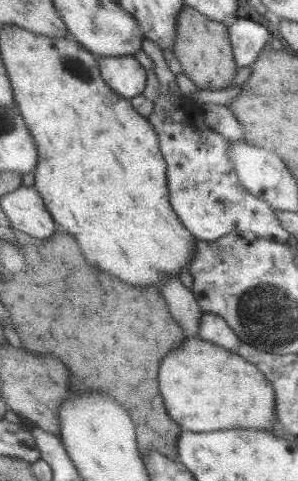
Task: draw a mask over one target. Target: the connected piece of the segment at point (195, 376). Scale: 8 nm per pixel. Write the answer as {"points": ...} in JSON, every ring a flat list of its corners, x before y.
{"points":[[199,336,186,337,178,349,170,351,160,365,160,391,164,395,170,417,182,425,183,430,194,433,206,433,220,429,260,429,272,431,276,423,276,396,274,388,266,376,244,357,236,355,202,340]]}

